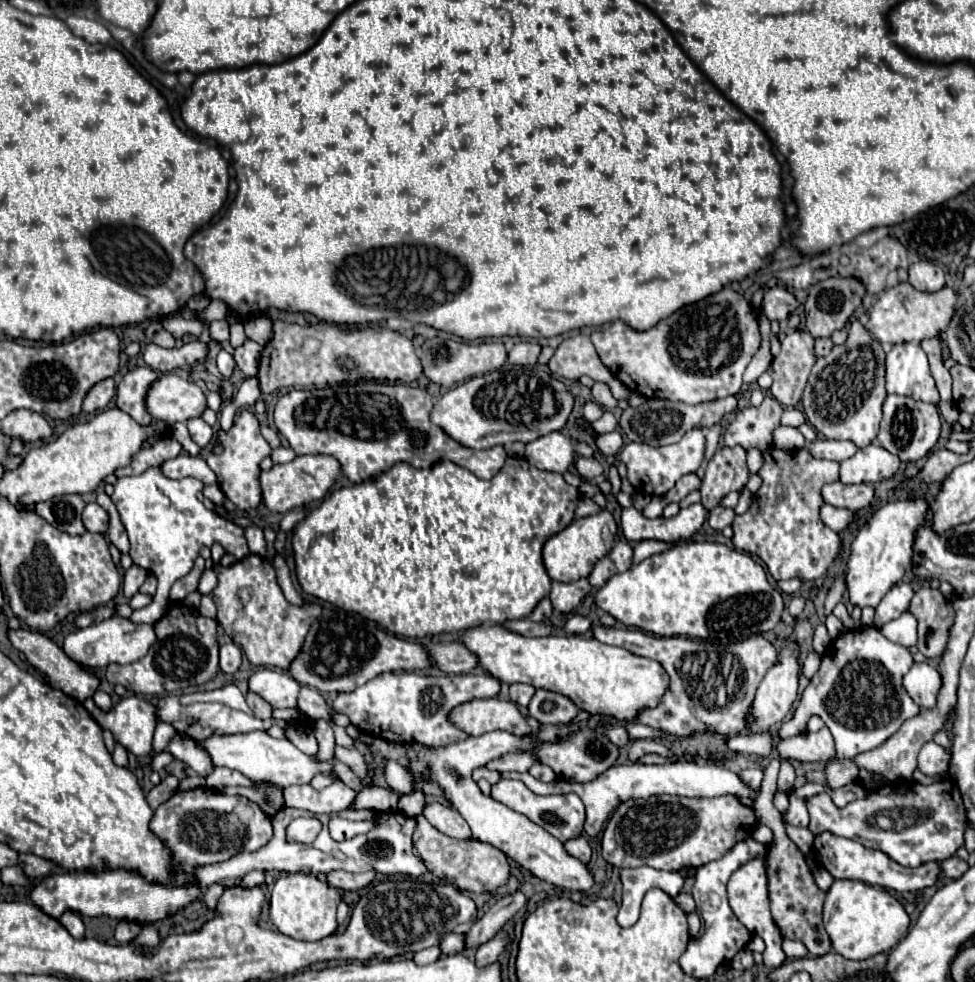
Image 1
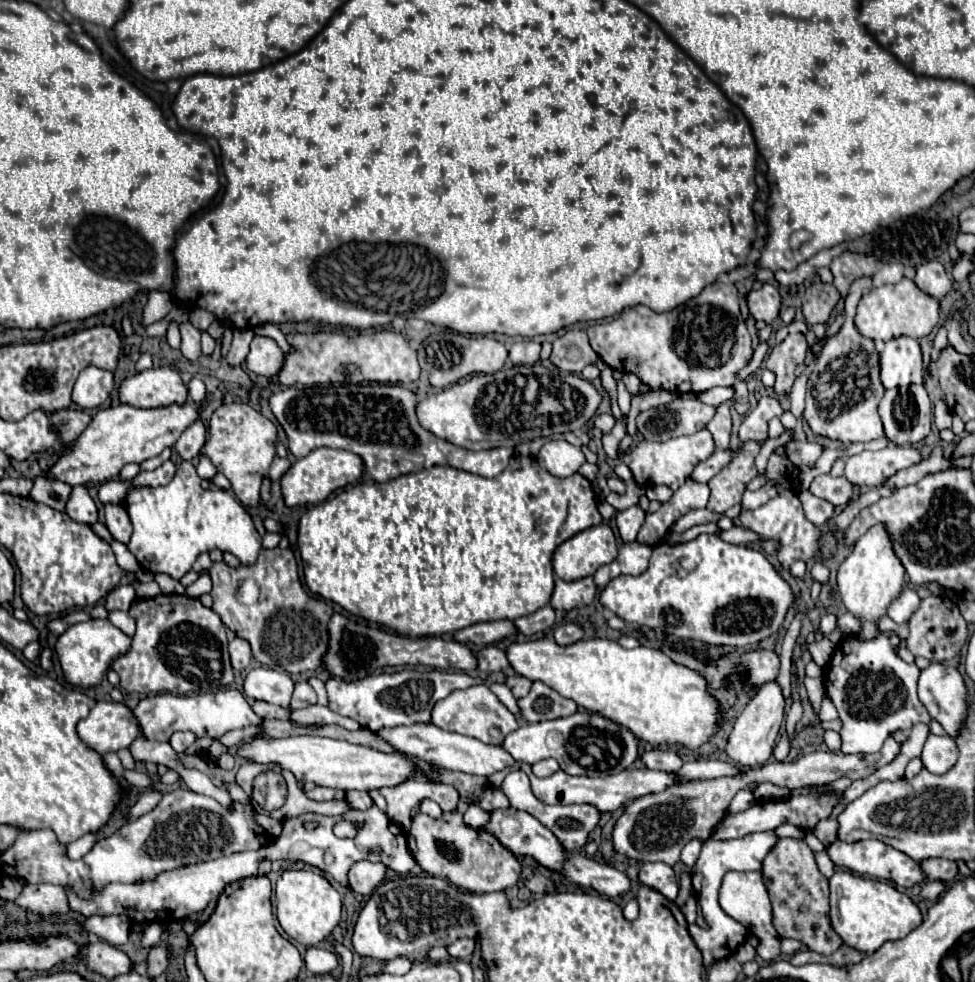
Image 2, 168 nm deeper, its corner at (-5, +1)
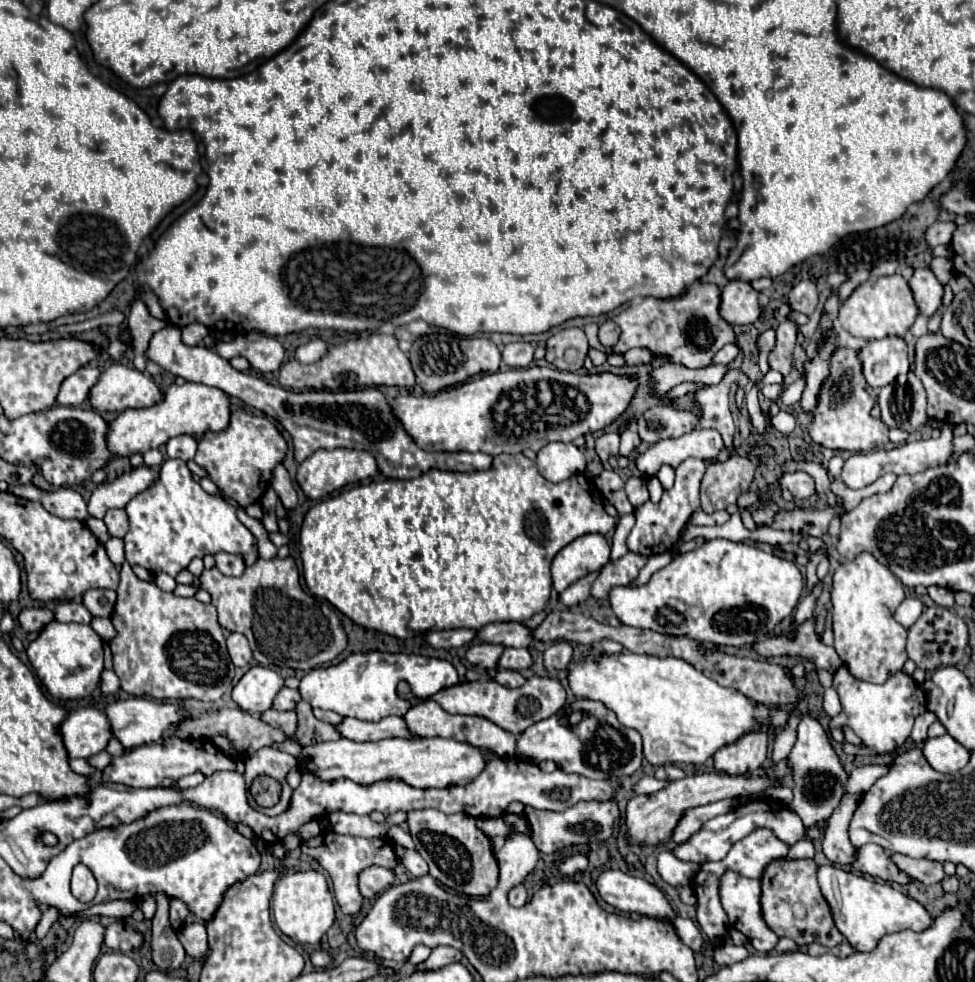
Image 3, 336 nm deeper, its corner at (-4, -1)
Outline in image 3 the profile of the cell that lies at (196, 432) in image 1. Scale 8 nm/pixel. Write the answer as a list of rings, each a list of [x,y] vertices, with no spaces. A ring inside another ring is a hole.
[[[176,436],[176,438],[170,438],[166,442],[166,454],[170,458],[180,458],[184,462],[192,460],[194,454],[196,454],[196,440],[194,440],[194,436]]]

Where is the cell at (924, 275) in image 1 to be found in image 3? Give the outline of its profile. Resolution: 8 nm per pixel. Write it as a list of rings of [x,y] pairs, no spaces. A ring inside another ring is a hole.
[[[918,268],[914,272],[914,276],[908,280],[908,286],[914,294],[918,314],[932,316],[936,312],[936,308],[940,306],[944,286],[936,280],[936,276],[930,272],[930,268]]]

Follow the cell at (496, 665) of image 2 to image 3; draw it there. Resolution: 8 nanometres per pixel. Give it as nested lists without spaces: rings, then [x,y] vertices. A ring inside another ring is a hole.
[[[506,648],[498,666],[510,670],[526,670],[532,666],[532,656],[528,648]]]

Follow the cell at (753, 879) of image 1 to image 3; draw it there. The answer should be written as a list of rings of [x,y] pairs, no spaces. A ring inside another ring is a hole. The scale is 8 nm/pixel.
[[[726,872],[722,876],[722,906],[732,928],[740,930],[758,952],[770,952],[778,936],[762,922],[760,910],[760,880],[742,878]]]

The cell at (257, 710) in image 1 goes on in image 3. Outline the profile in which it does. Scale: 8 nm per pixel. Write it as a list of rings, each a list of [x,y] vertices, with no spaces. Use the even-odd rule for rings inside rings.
[[[266,710],[262,714],[262,720],[268,722],[270,726],[282,730],[288,738],[292,738],[296,734],[296,712],[278,712],[278,710]]]

